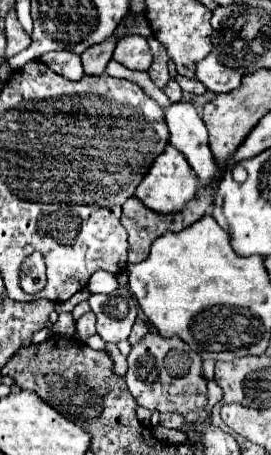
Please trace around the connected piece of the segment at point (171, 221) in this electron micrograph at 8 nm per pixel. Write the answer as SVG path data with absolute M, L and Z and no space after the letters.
M204 187L200 193L196 193L194 199L192 199L182 211L178 211L178 213L166 213L166 215L164 215L164 213L156 213L156 211L144 207L136 197L130 197L130 199L122 205L122 217L120 217L120 223L122 223L122 227L124 227L126 233L128 233L128 245L130 245L130 249L128 249L128 261L130 261L130 263L140 263L140 261L144 261L144 259L148 257L150 245L152 245L154 239L158 239L158 237L164 235L166 231L178 233L178 231L190 227L192 223L196 223L198 219L202 219L202 217L210 211L210 205L212 205L212 203L214 203L214 189L212 189L212 187Z

